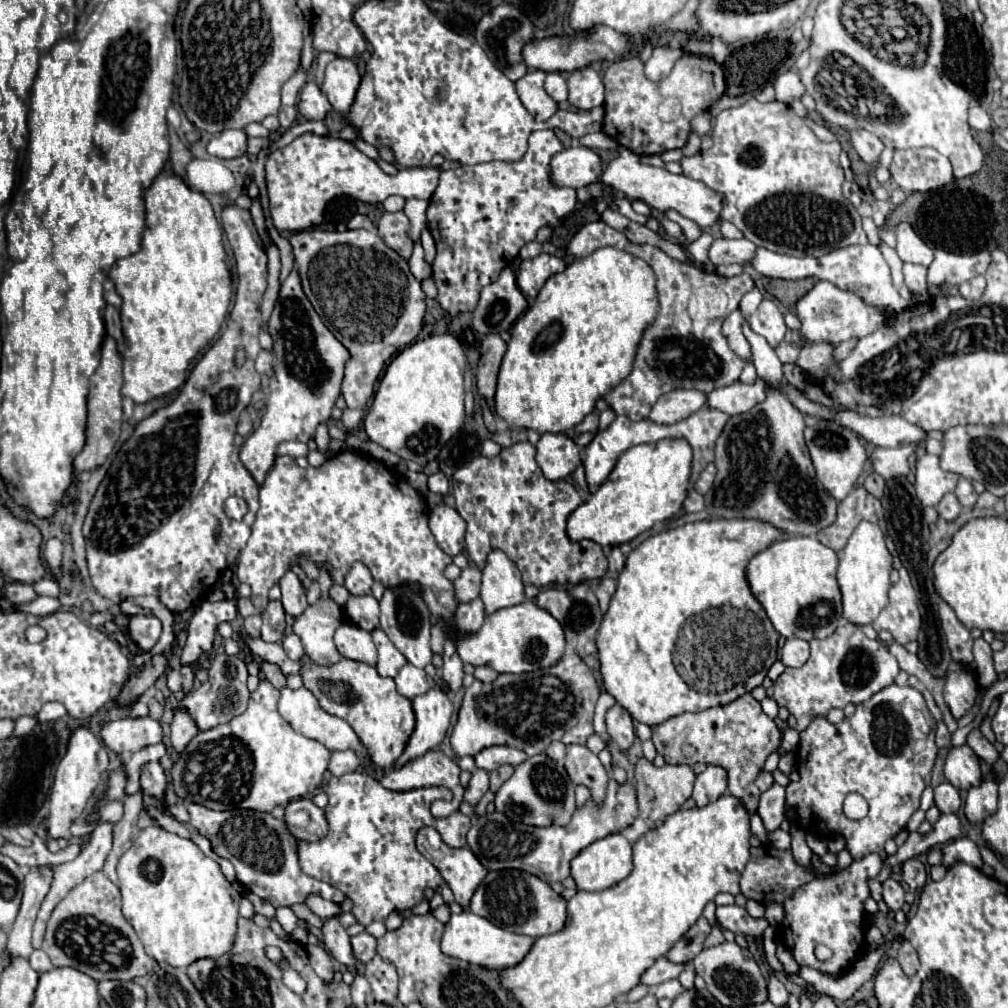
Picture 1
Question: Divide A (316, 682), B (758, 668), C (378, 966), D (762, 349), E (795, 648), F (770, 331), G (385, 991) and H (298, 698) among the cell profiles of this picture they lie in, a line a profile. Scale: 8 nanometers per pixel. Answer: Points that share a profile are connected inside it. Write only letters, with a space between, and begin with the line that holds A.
A
B
C G
D
E
F
H

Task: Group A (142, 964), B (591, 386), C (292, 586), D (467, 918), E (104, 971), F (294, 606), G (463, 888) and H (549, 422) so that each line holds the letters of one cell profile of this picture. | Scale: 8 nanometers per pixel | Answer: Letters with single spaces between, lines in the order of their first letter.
A E
B H
C F
D
G

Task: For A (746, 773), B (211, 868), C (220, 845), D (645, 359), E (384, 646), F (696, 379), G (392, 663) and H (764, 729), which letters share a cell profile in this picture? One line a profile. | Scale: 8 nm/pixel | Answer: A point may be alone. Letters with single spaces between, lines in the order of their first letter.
A H
B
C
D F
E G

